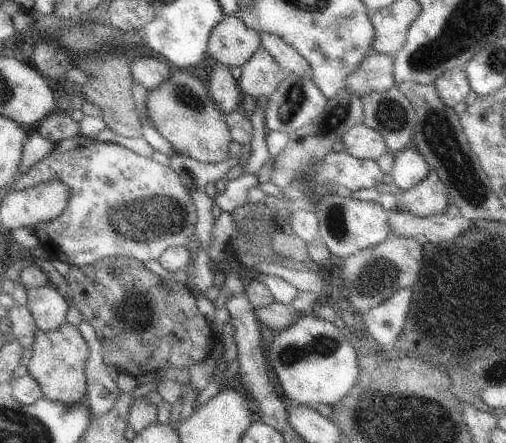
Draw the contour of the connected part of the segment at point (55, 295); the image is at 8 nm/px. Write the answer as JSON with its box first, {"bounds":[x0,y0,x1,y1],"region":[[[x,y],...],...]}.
{"bounds":[28,285,69,333],"region":[[[53,285],[28,289],[28,310],[40,331],[48,333],[64,325],[69,303]]]}

